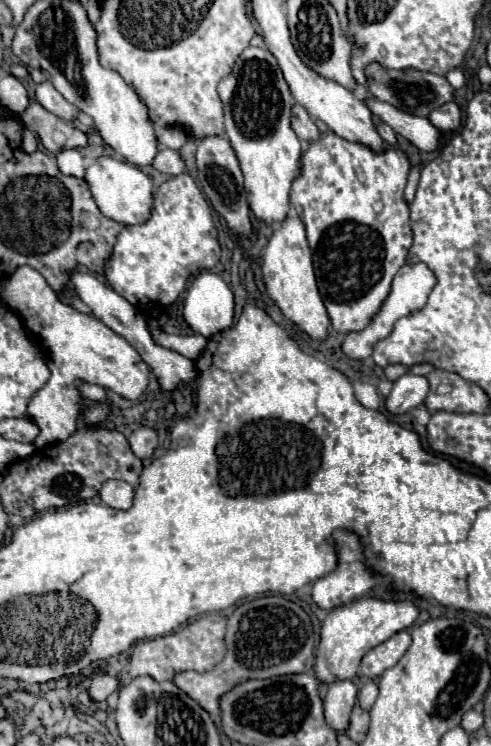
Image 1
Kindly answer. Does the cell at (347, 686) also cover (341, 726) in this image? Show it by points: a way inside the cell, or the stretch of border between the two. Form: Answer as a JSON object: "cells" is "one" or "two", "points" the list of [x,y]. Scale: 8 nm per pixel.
{"cells":"one","points":[[339,694]]}

